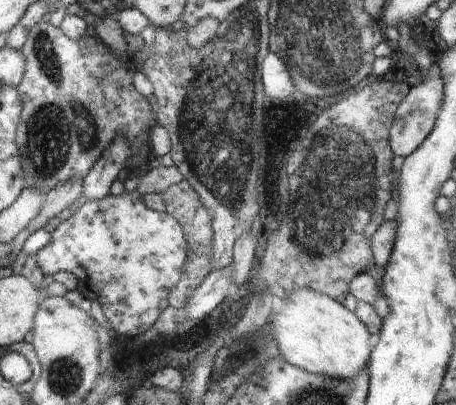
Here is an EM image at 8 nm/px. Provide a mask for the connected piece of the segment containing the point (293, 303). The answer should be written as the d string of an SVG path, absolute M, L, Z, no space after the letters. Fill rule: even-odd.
M298 287L288 298L281 300L281 304L273 328L279 342L279 356L283 356L288 364L313 374L327 374L331 380L351 380L367 368L373 352L368 344L370 334L354 312L345 308L343 302L315 289Z

